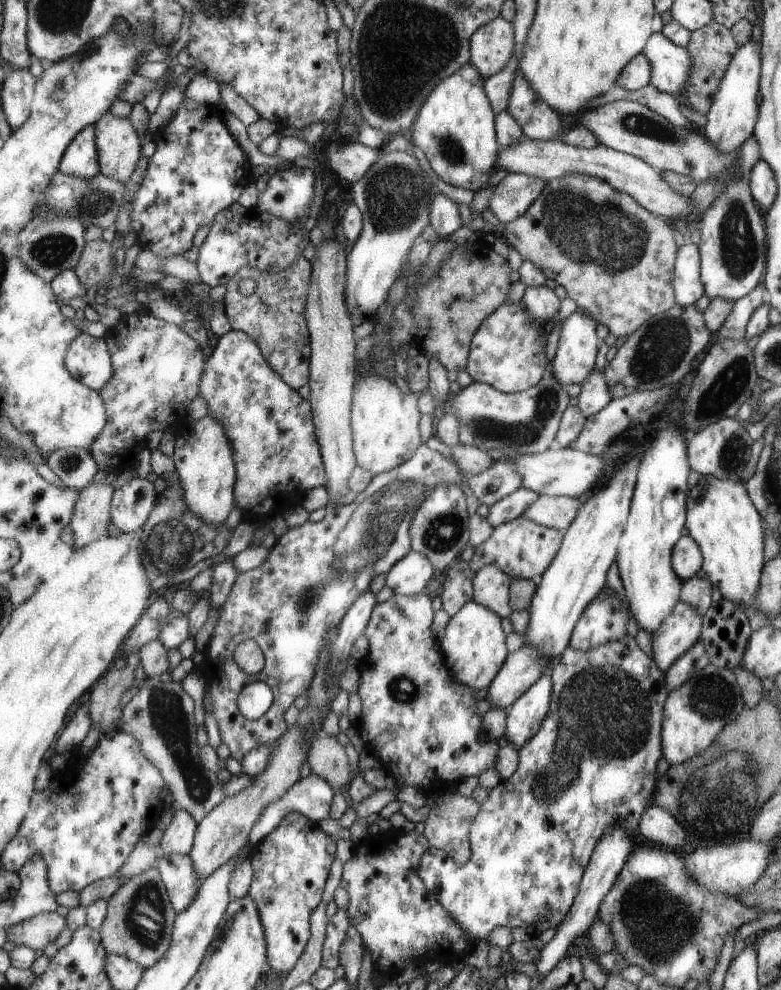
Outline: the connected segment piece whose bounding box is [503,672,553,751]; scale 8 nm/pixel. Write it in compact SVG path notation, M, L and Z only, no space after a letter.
M546 672L516 703L507 708L503 736L508 744L520 751L538 734L549 712L552 696L553 680L551 673Z

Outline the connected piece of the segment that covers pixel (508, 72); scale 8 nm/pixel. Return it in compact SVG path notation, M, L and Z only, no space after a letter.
M513 54L510 62L506 64L506 68L502 68L502 72L498 72L497 75L485 80L486 96L489 96L490 104L493 105L493 111L496 114L507 110L512 82L516 78L518 68L518 56Z

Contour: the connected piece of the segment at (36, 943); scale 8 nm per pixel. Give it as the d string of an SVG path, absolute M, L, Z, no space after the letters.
M54 911L16 924L14 928L8 930L8 934L10 934L10 940L17 945L44 950L52 942L56 942L56 938L60 938L60 934L66 930L67 926L68 918Z

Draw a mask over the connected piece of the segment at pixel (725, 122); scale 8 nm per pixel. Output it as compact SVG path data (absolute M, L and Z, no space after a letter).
M750 39L746 44L738 46L734 52L726 76L722 76L721 86L713 96L713 106L706 114L706 126L702 127L704 136L712 140L712 144L722 154L739 150L753 134L761 110L761 104L758 104L758 92L761 92L761 42Z

